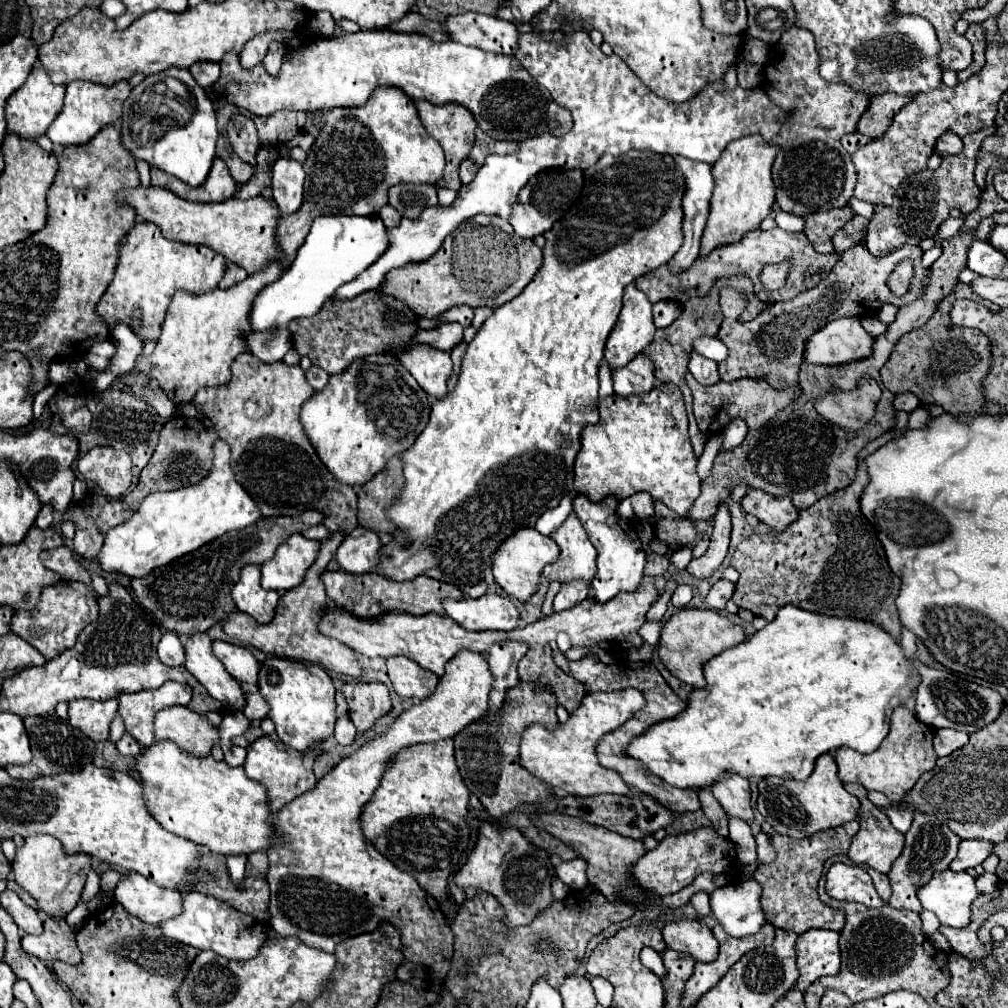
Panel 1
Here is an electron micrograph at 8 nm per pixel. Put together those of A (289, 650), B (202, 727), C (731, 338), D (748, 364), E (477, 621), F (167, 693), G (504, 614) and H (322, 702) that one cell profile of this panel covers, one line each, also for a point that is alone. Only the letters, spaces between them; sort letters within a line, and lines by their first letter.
A
B
C D
E G
F
H

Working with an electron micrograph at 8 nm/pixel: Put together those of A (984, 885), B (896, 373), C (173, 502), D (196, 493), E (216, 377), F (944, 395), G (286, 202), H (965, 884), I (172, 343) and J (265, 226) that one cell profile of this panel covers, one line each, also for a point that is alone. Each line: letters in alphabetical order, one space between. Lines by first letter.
A
B F
C D
E I
G
H
J

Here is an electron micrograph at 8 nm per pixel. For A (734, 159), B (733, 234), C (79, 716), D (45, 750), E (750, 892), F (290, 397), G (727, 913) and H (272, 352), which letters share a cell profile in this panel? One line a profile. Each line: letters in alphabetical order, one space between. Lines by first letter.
A B
C
D
E G
F
H

